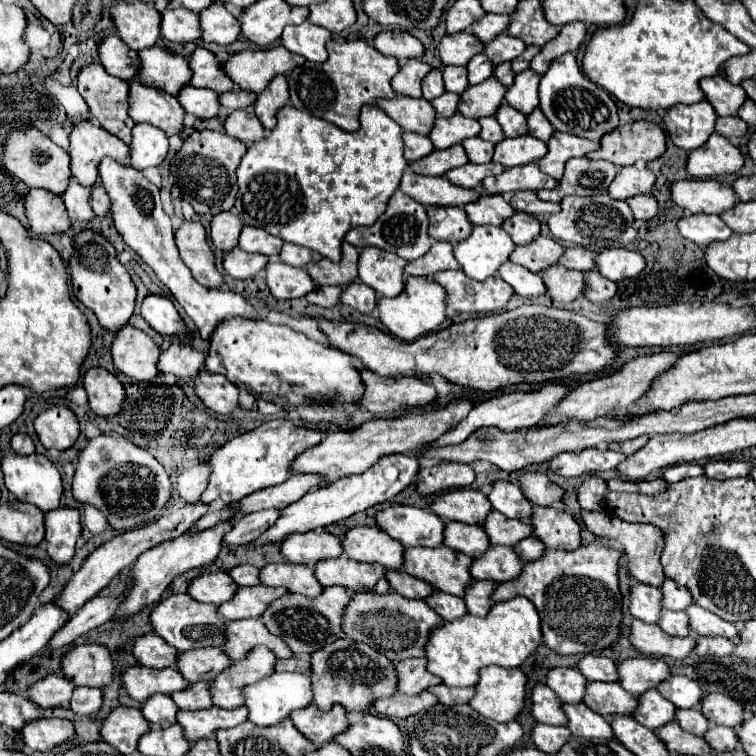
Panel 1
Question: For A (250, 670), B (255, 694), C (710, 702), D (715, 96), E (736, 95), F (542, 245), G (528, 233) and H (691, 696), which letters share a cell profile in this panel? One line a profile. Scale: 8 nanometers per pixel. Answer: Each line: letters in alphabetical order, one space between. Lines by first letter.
A
B
C
D E
F
G
H

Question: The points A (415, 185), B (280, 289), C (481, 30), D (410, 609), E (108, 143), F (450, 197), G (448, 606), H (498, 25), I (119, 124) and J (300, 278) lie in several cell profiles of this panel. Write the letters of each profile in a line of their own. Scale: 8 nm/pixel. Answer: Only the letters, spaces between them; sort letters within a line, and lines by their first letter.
A F
B J
C H
D
E
G
I

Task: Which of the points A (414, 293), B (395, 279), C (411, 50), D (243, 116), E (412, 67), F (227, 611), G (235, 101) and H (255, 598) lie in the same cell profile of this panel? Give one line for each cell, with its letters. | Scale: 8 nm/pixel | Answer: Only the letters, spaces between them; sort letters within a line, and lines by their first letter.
A
B
C
D
E
F H
G

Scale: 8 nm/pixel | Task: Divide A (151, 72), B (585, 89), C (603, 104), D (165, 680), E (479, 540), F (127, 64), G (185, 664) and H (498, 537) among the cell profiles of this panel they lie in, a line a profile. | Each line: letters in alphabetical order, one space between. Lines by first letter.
A
B C
D
E
F
G
H

